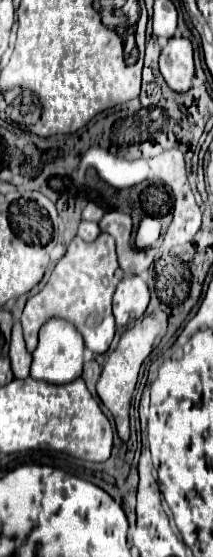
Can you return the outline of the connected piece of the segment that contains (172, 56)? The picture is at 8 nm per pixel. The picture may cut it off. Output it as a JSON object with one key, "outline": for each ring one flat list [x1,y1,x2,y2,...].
{"outline":[[174,37,166,43,160,53,160,73,170,89,178,93,190,89,194,77,194,61,192,43,186,37]]}

